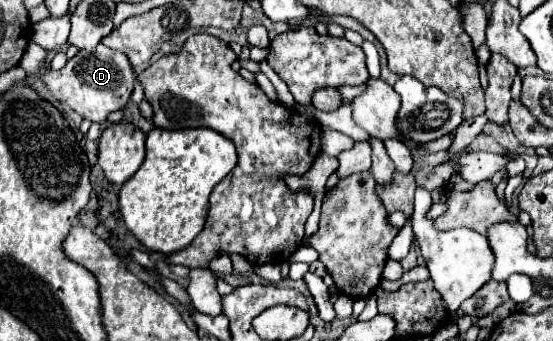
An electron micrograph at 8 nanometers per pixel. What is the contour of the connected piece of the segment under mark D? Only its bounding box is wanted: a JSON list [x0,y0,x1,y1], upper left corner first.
[19,41,135,125]

